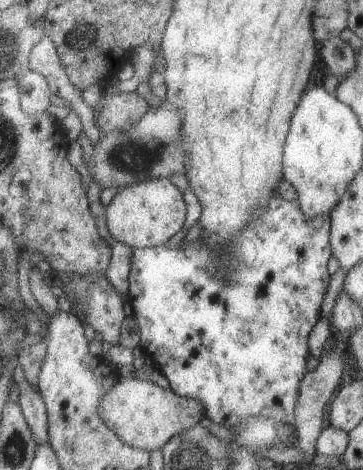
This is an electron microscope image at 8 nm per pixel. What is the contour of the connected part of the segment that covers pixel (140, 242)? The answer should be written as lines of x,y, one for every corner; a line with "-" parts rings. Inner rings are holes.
156,178
119,188
106,205
106,224
116,242
130,248
145,249
165,245
184,226
186,203
170,179

